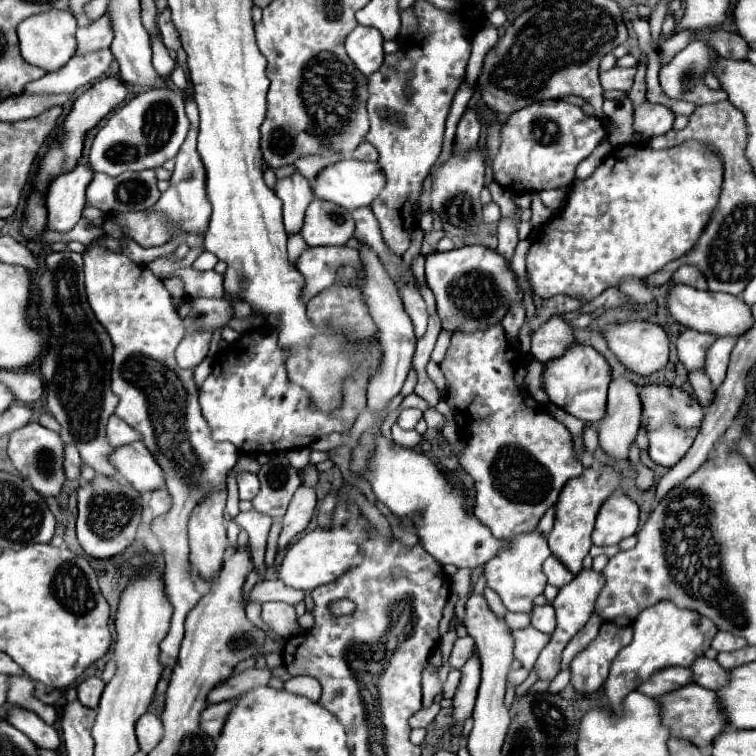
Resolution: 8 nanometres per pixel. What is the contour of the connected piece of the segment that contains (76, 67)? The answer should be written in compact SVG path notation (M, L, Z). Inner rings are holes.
M110 48L94 50L82 56L74 56L68 60L64 68L58 68L56 72L48 72L36 82L30 82L24 92L28 94L60 94L60 92L76 92L76 88L82 88L98 78L102 78L110 64L114 60L114 54Z

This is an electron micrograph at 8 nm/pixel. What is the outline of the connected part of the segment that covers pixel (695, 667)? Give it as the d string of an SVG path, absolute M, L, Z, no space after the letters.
M704 656L696 658L690 670L692 670L692 682L702 688L718 690L728 680L728 670L724 670L716 660L708 660Z

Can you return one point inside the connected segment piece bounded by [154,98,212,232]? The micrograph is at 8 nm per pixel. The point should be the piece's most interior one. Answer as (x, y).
(185, 201)

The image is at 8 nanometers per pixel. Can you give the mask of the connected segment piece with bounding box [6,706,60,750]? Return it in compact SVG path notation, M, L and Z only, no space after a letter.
M10 706L8 708L8 714L6 714L6 720L22 730L38 748L44 748L44 750L56 750L60 746L60 738L58 738L58 732L48 726L46 722L42 722L34 712L30 710L24 710L20 706Z

